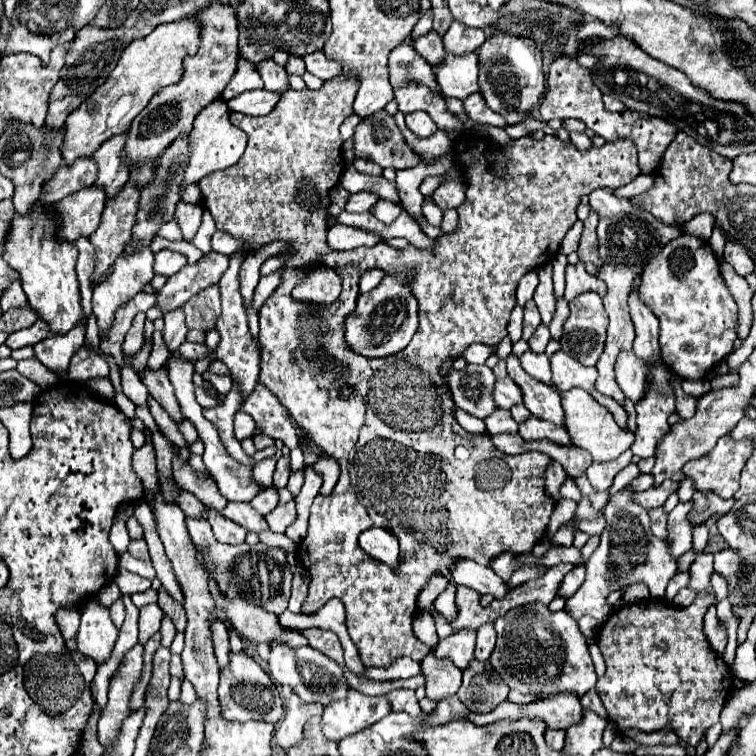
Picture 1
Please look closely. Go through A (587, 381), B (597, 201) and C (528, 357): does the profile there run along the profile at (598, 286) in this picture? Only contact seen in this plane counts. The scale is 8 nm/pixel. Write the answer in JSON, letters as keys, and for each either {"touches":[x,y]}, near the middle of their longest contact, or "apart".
{"A":"apart","B":{"touches":[604,282]},"C":"apart"}

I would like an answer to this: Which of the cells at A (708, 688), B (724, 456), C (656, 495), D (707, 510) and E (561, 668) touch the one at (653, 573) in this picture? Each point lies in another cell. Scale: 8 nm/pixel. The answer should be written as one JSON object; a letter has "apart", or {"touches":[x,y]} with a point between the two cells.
{"A":{"touches":[607,618]},"B":"apart","C":{"touches":[639,503]},"D":"apart","E":{"touches":[570,615]}}

